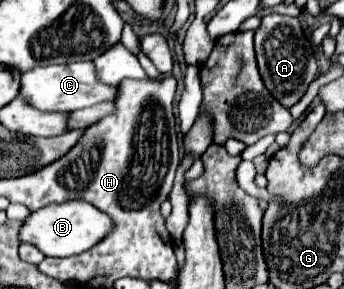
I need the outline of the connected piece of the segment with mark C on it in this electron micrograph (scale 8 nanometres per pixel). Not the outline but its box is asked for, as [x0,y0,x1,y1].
[20,61,118,111]

